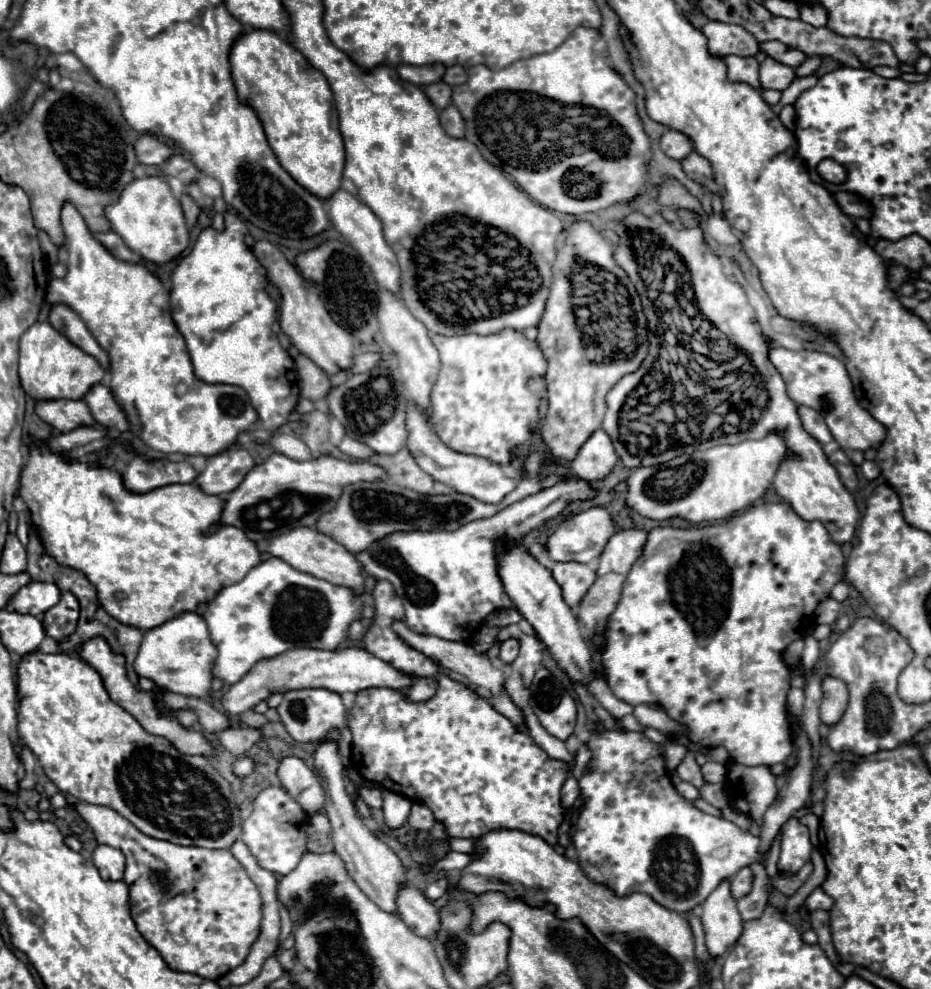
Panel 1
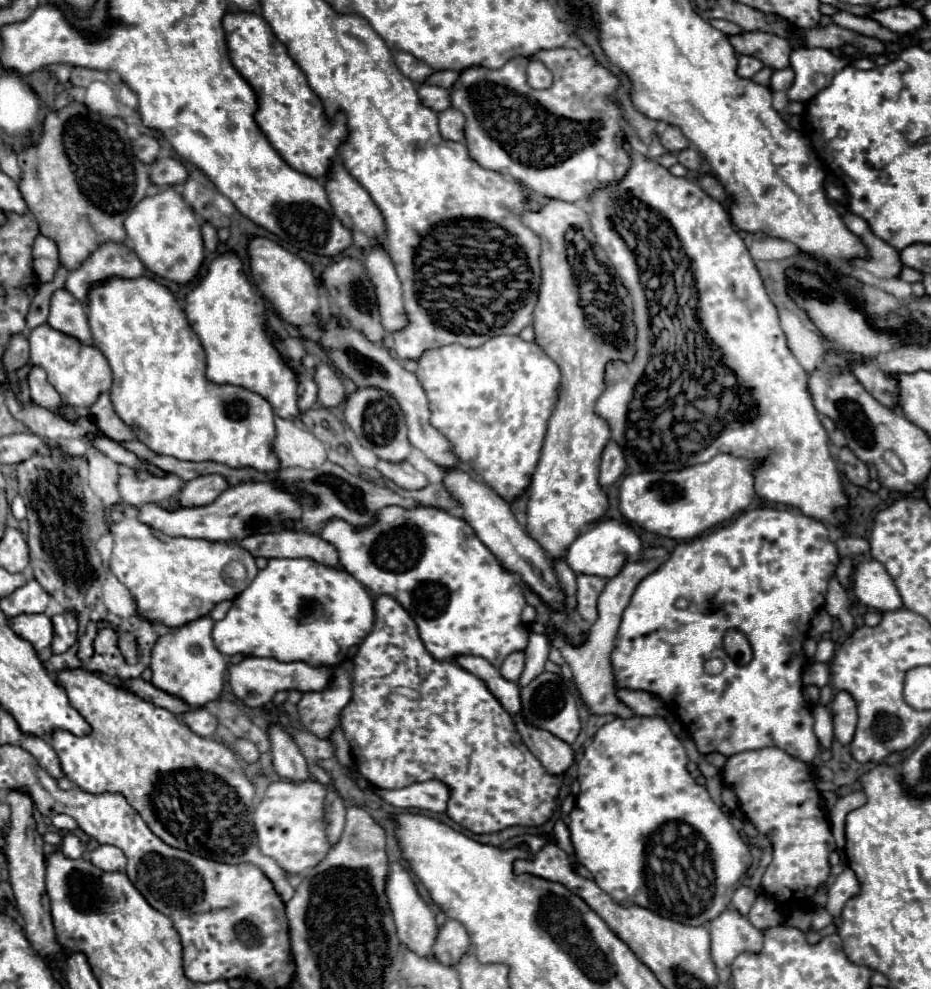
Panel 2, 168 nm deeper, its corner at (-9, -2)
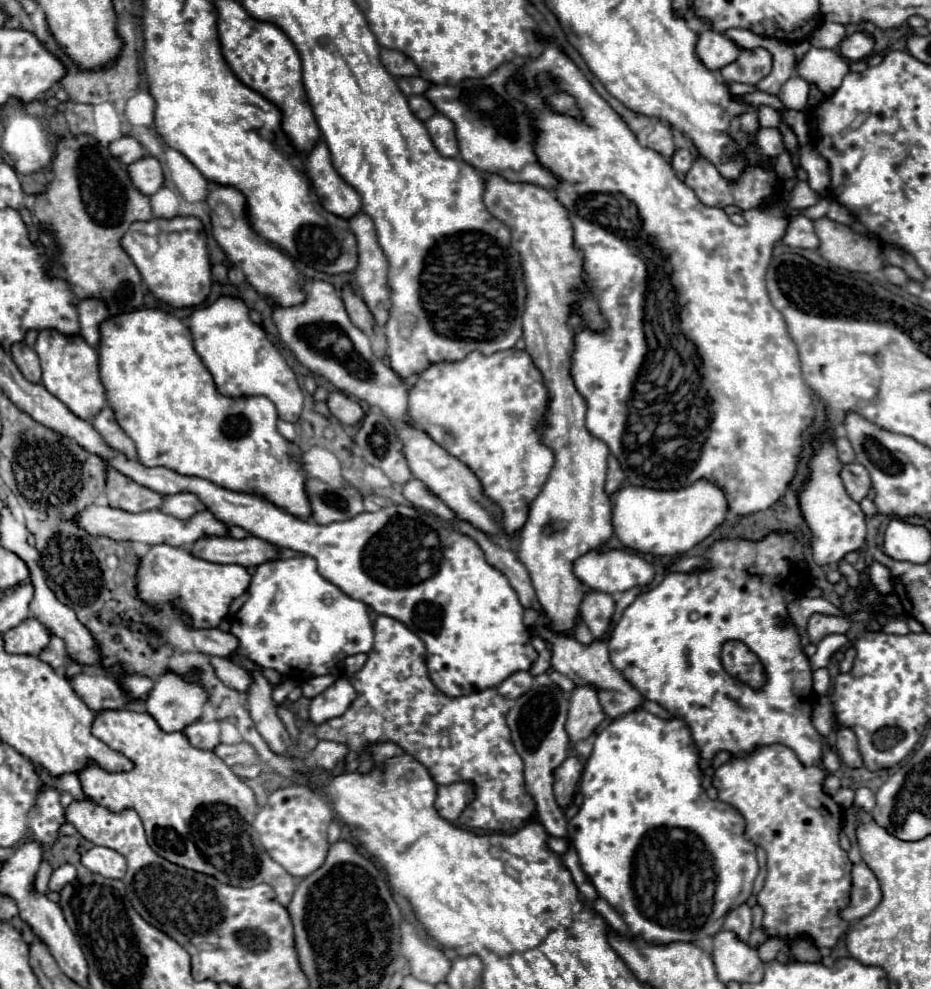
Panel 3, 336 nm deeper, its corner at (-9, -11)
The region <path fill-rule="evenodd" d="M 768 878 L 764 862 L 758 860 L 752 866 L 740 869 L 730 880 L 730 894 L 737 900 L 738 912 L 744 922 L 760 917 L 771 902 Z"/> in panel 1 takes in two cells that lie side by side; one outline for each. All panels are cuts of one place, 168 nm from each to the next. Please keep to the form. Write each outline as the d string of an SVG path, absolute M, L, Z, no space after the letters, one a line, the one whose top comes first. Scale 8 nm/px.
M758 860L750 866L750 870L754 876L752 889L748 895L737 900L738 912L744 922L760 917L766 905L771 902L771 899L768 899L768 894L771 894L771 891L767 886L769 877L764 862Z
M749 866L740 869L730 880L730 894L735 900L742 899L742 897L748 895L748 892L752 889L753 878L754 876Z

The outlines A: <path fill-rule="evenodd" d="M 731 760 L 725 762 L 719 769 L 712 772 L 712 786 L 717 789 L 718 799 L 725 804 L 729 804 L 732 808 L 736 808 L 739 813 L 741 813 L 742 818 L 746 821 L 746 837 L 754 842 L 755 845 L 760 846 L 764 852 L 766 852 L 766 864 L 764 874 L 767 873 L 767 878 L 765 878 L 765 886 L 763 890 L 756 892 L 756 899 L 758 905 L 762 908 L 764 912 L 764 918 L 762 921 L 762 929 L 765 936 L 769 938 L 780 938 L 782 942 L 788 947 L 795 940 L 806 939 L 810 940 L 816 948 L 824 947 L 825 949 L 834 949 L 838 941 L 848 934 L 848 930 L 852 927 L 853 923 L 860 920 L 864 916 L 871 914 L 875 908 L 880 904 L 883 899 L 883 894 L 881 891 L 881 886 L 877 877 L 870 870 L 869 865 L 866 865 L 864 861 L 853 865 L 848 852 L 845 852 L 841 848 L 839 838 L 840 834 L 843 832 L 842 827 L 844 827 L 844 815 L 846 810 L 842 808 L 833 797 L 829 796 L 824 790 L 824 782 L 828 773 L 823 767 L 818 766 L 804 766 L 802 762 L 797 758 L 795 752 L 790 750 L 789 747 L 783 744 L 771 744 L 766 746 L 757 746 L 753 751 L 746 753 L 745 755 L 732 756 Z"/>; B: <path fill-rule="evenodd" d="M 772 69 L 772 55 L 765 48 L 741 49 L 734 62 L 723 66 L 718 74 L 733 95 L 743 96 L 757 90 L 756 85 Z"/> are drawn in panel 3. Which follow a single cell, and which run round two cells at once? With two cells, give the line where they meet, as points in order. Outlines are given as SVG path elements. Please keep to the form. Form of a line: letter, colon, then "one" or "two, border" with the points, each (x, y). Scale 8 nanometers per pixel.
A: two, border (853, 865), (851, 868), (849, 901), (839, 913), (852, 924)
B: two, border (724, 81), (740, 82), (756, 84)

